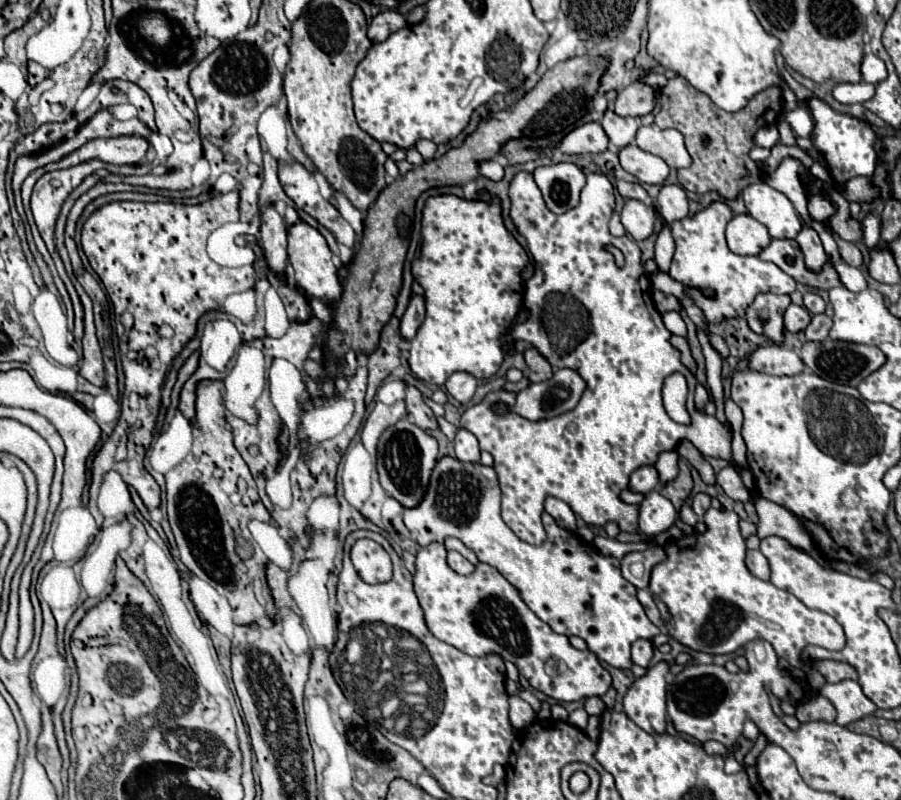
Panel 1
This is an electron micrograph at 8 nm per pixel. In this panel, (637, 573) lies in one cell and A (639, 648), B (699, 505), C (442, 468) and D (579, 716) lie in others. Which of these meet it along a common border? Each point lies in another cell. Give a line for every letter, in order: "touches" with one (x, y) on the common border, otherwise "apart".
A: apart
B: apart
C: touches (625, 578)
D: apart

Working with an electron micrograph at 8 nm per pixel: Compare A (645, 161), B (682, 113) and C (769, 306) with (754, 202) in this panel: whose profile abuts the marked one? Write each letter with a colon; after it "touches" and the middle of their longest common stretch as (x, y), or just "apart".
A: apart
B: touches (751, 184)
C: apart

